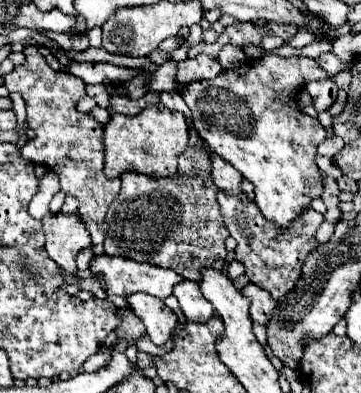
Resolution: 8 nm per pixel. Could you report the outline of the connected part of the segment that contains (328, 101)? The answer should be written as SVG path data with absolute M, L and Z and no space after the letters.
M326 79L326 81L308 83L306 91L310 93L310 97L314 101L314 109L320 113L320 111L326 111L332 105L332 101L334 101L334 97L338 93L338 87L334 85L332 79Z

